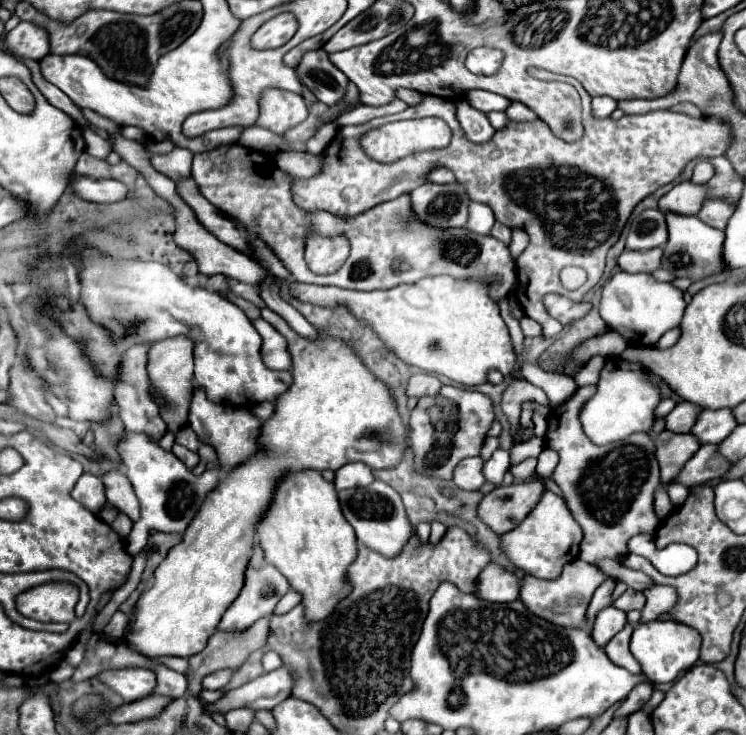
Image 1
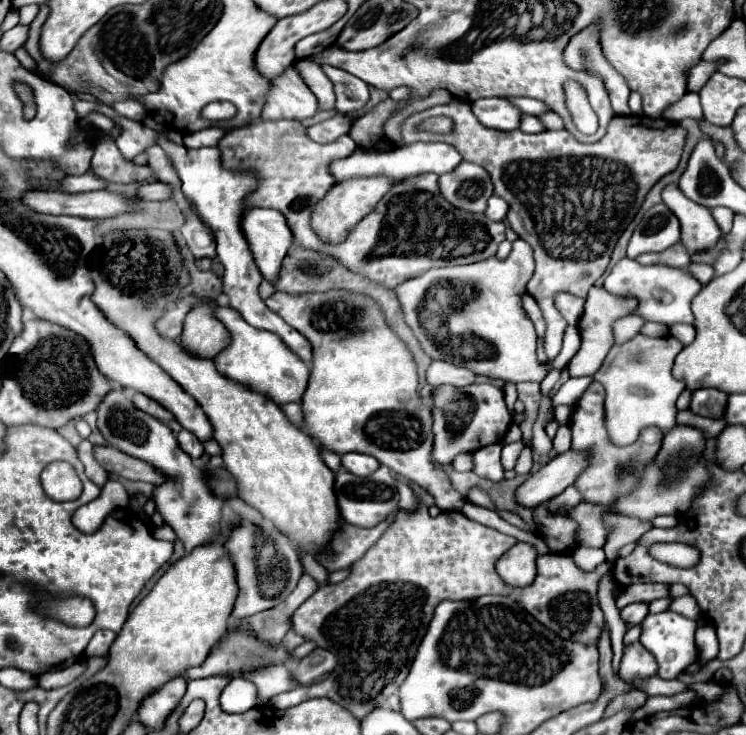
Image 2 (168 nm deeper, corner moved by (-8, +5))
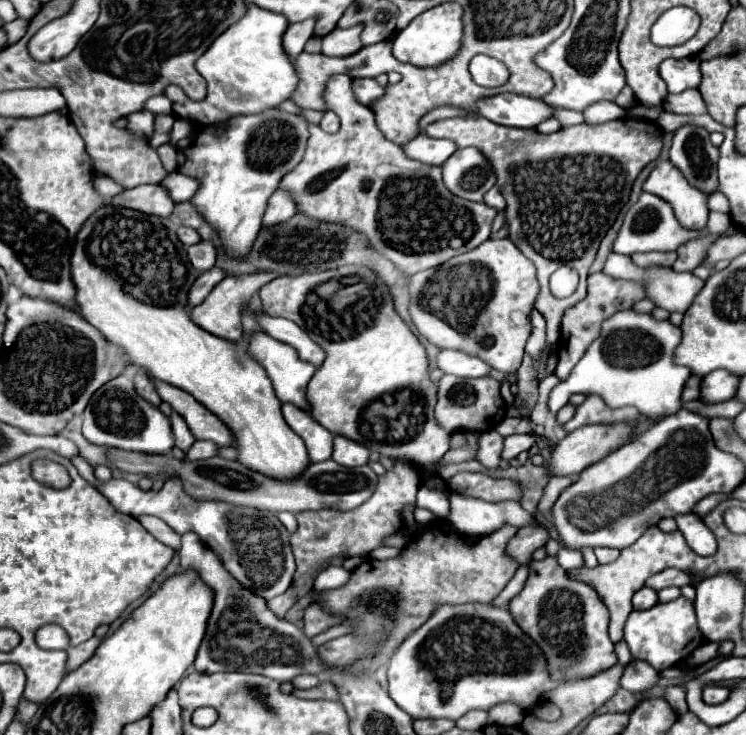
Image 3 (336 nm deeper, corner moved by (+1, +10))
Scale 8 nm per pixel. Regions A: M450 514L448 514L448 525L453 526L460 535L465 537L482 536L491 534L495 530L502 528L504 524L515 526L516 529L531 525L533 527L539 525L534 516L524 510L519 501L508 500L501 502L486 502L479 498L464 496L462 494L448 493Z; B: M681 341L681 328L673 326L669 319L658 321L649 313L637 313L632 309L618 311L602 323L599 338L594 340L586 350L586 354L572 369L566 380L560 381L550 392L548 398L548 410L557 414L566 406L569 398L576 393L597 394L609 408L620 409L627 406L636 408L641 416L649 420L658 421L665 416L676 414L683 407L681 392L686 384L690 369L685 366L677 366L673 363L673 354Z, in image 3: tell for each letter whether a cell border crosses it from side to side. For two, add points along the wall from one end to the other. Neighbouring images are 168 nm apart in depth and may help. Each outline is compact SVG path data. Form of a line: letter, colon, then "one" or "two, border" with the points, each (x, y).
A: one
B: one

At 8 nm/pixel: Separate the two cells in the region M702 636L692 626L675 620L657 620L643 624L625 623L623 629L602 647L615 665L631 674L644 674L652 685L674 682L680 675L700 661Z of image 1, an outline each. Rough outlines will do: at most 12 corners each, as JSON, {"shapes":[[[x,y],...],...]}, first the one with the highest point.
{"shapes":[[[675,620],[634,625],[630,652],[652,685],[700,661],[702,636]],[[625,623],[602,649],[615,665],[642,674],[630,652],[634,625]]]}

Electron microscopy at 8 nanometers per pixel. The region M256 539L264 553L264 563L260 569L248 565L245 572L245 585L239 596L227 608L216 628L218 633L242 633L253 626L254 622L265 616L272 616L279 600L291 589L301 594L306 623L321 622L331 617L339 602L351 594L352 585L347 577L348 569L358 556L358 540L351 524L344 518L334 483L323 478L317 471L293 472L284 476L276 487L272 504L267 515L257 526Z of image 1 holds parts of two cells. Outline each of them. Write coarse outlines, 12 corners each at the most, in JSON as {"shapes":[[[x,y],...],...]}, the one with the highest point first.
{"shapes":[[[293,472],[256,539],[306,623],[351,594],[358,540],[334,483]],[[248,565],[218,633],[242,633],[272,616],[289,590],[273,566]]]}

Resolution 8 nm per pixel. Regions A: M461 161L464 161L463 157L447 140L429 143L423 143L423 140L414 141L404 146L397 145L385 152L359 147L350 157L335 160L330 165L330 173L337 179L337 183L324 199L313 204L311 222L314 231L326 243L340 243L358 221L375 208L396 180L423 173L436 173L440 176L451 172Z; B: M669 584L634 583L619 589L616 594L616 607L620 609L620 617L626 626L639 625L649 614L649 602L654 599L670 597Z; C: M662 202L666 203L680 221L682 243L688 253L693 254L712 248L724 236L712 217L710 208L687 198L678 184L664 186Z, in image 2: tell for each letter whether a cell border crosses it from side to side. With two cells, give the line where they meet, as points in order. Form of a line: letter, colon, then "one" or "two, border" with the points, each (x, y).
A: two, border (395, 180), (389, 179), (386, 176), (370, 176), (353, 177), (337, 182)
B: two, border (648, 603), (646, 601), (631, 602), (620, 610)
C: one

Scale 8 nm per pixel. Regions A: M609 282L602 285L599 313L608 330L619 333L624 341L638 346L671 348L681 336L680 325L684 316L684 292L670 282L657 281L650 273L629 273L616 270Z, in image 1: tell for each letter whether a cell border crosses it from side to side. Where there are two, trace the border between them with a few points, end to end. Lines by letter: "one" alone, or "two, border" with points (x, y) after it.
A: two, border (679, 327), (671, 327), (655, 345)

